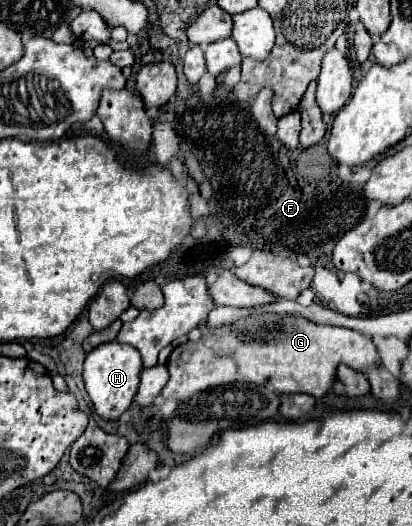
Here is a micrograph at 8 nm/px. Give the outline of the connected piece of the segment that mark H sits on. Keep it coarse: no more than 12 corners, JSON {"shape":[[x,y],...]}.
{"shape":[[130,344],[88,352],[84,384],[96,412],[116,420],[142,372]]}

